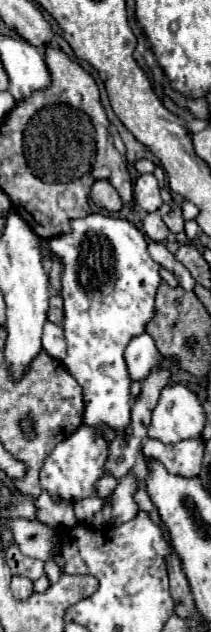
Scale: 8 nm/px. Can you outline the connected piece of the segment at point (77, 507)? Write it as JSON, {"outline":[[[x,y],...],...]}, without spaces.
{"outline":[[[111,494],[105,498],[88,497],[73,505],[74,514],[78,522],[89,523],[94,513],[98,512],[106,503],[111,503]]]}

